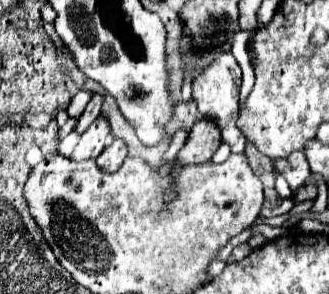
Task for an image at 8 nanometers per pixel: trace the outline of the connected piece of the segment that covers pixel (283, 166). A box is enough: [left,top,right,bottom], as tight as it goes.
[273,152,311,192]

